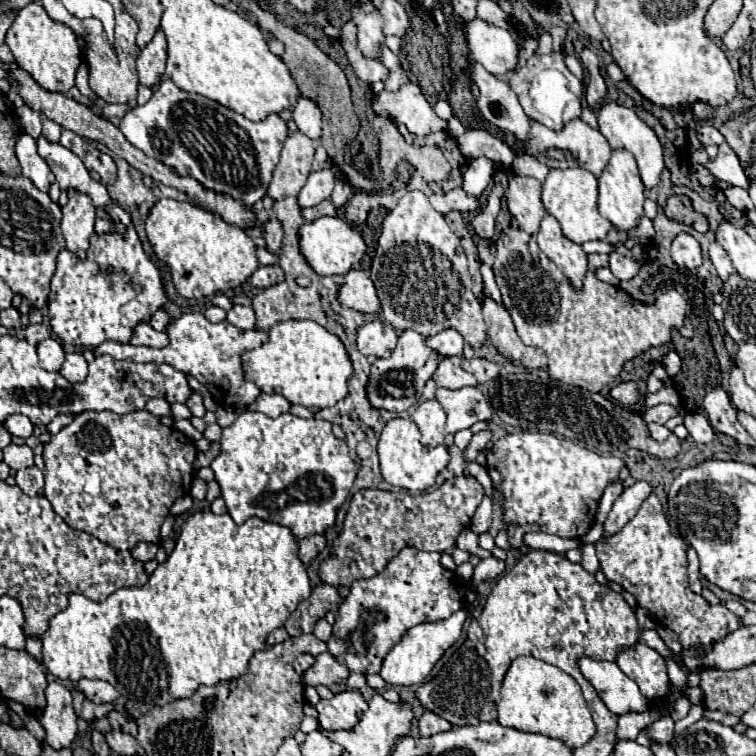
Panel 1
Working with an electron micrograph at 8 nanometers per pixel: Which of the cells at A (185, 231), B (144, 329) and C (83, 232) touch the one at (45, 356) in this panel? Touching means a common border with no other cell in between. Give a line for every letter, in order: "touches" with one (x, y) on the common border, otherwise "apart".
A: apart
B: apart
C: apart

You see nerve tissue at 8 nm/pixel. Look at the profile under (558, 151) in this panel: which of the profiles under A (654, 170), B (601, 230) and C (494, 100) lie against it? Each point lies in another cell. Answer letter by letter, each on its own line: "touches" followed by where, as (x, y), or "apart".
A: touches (605, 138)
B: touches (577, 166)
C: touches (528, 132)

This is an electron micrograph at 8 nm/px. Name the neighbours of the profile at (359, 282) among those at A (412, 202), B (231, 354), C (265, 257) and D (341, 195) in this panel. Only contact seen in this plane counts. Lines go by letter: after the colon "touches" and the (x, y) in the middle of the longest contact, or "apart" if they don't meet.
A: touches (376, 292)
B: apart
C: apart
D: apart

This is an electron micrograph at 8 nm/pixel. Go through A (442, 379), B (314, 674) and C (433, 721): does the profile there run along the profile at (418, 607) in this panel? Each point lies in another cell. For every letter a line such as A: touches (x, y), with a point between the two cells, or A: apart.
A: apart
B: touches (339, 660)
C: apart

